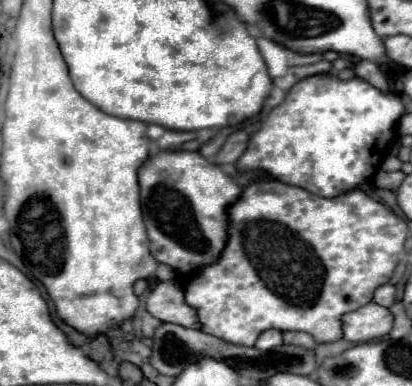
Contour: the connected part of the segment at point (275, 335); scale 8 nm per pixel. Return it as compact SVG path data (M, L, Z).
M265 330L259 338L257 338L257 342L255 342L255 348L259 348L259 350L271 350L271 348L275 348L275 346L279 346L283 342L283 338L281 338L281 332L279 330Z

